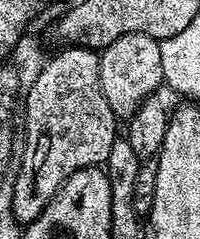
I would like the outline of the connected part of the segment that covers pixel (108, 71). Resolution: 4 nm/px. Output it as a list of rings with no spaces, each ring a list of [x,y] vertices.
[[[129,32],[116,38],[116,42],[101,49],[98,65],[100,66],[100,90],[104,90],[104,99],[108,101],[108,106],[112,106],[114,117],[122,122],[129,120],[132,114],[136,114],[144,98],[151,96],[157,88],[163,87],[164,84],[160,62],[160,43],[143,32]]]

